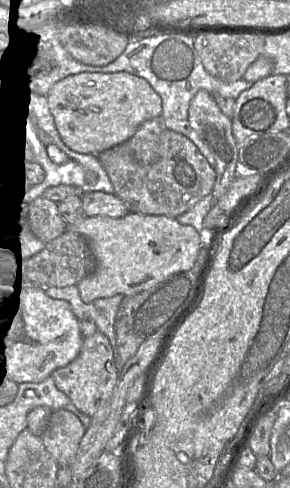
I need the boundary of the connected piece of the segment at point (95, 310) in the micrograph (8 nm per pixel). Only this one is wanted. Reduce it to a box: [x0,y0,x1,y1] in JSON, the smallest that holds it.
[45,285,124,356]

